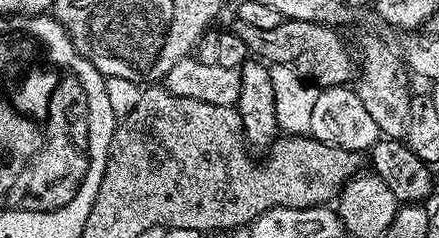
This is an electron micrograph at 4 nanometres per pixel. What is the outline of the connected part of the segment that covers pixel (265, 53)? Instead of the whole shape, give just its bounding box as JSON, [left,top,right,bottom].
[233,20,357,87]

